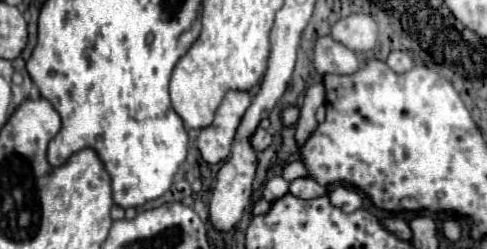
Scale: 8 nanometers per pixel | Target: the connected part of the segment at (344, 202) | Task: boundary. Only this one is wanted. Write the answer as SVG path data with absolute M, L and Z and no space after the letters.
M337 184L337 186L329 192L329 198L331 198L331 202L333 202L335 206L339 206L339 208L345 210L345 212L355 212L355 210L359 210L359 208L363 206L363 200L365 200L365 196L363 196L359 190L355 190L353 186L345 186L345 184Z

